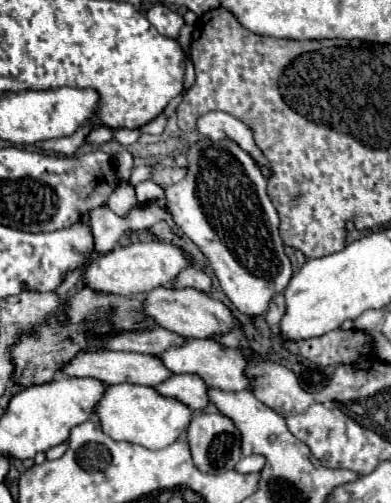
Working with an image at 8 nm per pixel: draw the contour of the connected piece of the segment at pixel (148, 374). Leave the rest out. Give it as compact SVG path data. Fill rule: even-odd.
M101 351L101 353L79 353L69 365L63 367L63 375L71 377L93 377L107 385L117 383L139 383L139 385L159 385L167 381L173 373L159 365L159 357L143 355L143 353L127 353L127 351Z

